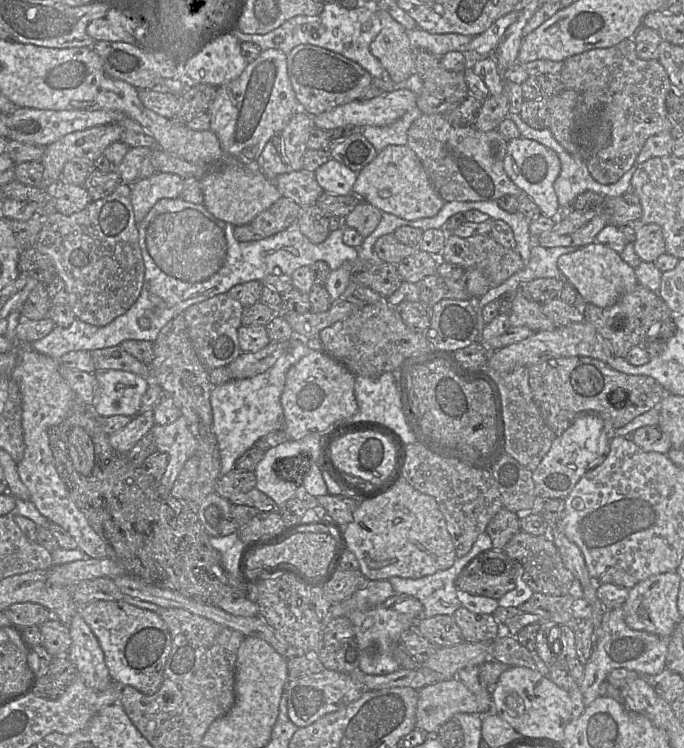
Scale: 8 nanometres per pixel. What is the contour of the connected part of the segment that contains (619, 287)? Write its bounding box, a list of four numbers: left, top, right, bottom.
[558,242,639,308]

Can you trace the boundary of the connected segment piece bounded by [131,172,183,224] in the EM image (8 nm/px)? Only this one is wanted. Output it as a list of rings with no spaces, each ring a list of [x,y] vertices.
[[[156,172],[131,185],[131,204],[137,224],[158,200],[180,198],[182,190],[183,178],[166,172]]]

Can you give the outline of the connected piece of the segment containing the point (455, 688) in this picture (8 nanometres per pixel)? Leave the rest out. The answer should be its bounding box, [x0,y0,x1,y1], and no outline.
[416,677,479,732]

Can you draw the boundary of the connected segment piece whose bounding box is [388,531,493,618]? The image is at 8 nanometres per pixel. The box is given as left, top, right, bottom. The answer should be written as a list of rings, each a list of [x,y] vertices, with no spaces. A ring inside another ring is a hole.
[[[487,532],[479,535],[471,550],[463,557],[456,558],[454,564],[447,570],[438,571],[432,575],[424,576],[418,579],[391,577],[388,581],[391,583],[395,594],[408,594],[417,598],[423,605],[423,617],[431,618],[436,615],[453,616],[454,612],[462,607],[457,597],[457,587],[455,580],[462,569],[477,555],[493,548],[492,540]]]

